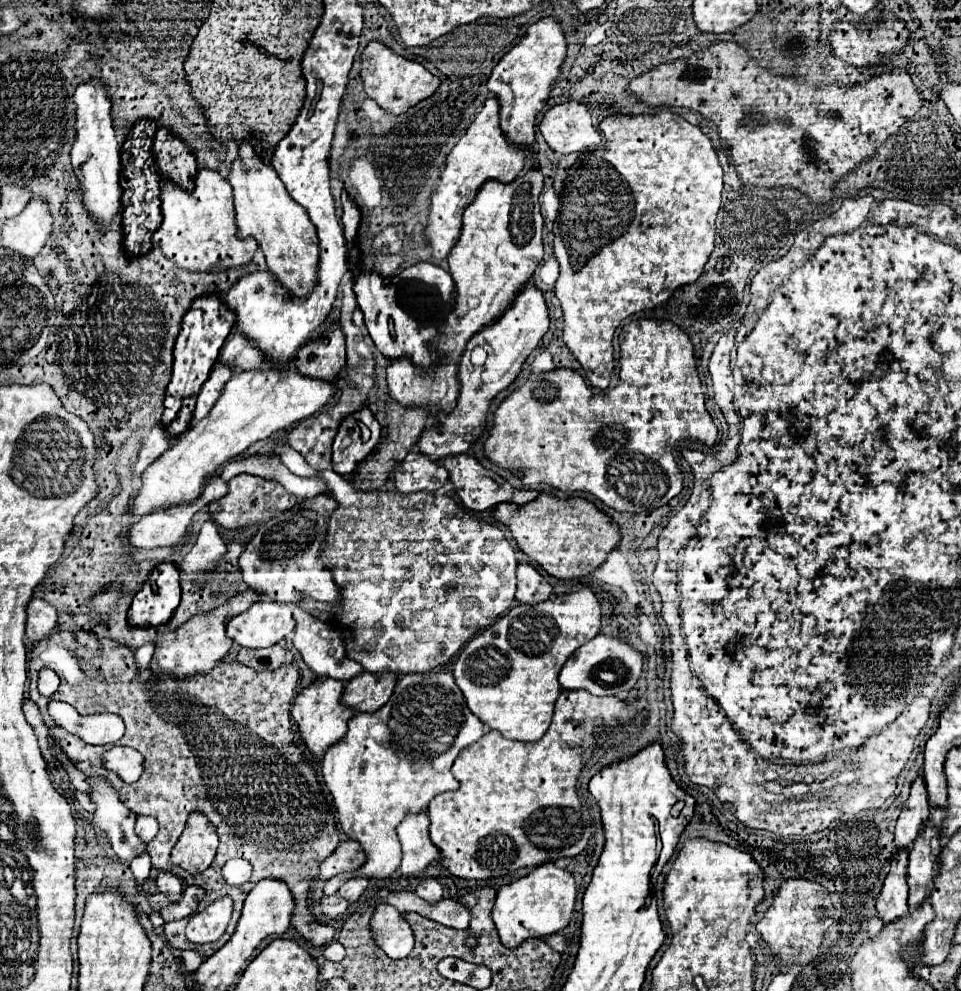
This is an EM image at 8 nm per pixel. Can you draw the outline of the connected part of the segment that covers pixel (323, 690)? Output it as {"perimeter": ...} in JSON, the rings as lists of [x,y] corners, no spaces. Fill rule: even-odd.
{"perimeter":[[[317,679],[311,687],[305,687],[293,701],[291,707],[291,717],[299,727],[301,739],[305,747],[311,751],[311,755],[319,761],[331,745],[343,739],[347,733],[347,721],[351,719],[353,711],[341,705],[341,693],[343,693],[343,683],[335,679]]]}

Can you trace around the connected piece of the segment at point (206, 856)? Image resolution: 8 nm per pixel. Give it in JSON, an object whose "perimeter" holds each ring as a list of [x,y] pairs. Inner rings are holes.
{"perimeter":[[[191,813],[185,831],[171,851],[171,861],[187,873],[205,871],[217,851],[219,839],[215,827],[201,813]]]}

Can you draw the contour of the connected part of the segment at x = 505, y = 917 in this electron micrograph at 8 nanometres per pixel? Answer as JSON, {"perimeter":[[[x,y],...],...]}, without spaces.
{"perimeter":[[[543,863],[529,875],[501,887],[493,905],[493,921],[503,945],[517,947],[529,937],[547,937],[561,931],[571,921],[575,897],[577,889],[573,875],[555,867],[555,863]]]}

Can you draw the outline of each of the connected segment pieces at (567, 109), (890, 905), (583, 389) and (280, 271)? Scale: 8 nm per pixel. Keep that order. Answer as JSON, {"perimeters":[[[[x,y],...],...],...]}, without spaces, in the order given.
{"perimeters":[[[[565,101],[551,107],[543,115],[539,131],[543,133],[549,147],[563,155],[577,153],[601,143],[601,137],[591,123],[587,107],[577,101]]],[[[899,849],[891,859],[891,871],[877,897],[877,915],[887,925],[907,913],[907,849]]],[[[655,319],[631,321],[631,323],[623,327],[619,342],[621,353],[619,385],[613,387],[613,389],[591,391],[577,371],[573,371],[573,369],[555,369],[555,371],[549,371],[549,373],[533,373],[523,387],[515,389],[507,399],[503,399],[501,405],[499,405],[499,411],[497,411],[497,415],[493,419],[493,427],[489,431],[489,437],[485,441],[487,457],[499,467],[505,467],[509,471],[521,471],[525,485],[549,483],[549,485],[557,487],[559,491],[563,491],[565,495],[573,495],[577,491],[591,493],[593,497],[603,501],[607,507],[611,507],[615,511],[625,511],[625,513],[649,513],[653,509],[659,509],[659,507],[667,505],[675,495],[679,495],[679,491],[683,489],[683,479],[681,479],[681,471],[679,471],[677,463],[673,463],[672,451],[675,443],[681,441],[681,439],[693,439],[703,441],[709,447],[713,447],[715,441],[717,441],[717,427],[713,425],[713,421],[711,421],[711,417],[709,417],[709,413],[705,409],[705,395],[701,391],[701,381],[699,381],[697,365],[695,365],[693,345],[691,345],[691,341],[689,341],[689,337],[687,337],[687,333],[683,329],[679,329],[671,321],[655,321]]],[[[249,143],[239,145],[239,157],[231,165],[229,183],[235,197],[237,213],[237,237],[253,237],[265,253],[269,271],[277,281],[287,287],[293,295],[303,297],[311,293],[317,285],[319,267],[319,241],[317,229],[309,221],[307,211],[291,199],[285,185],[271,165],[265,165],[253,151]]]]}

